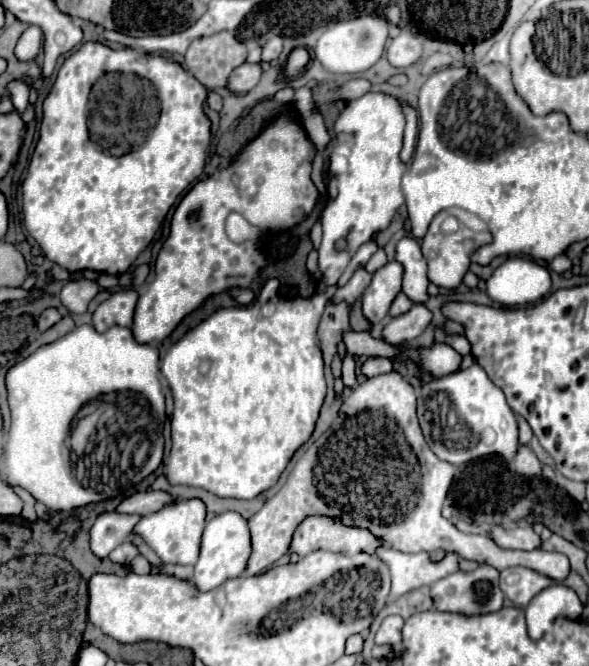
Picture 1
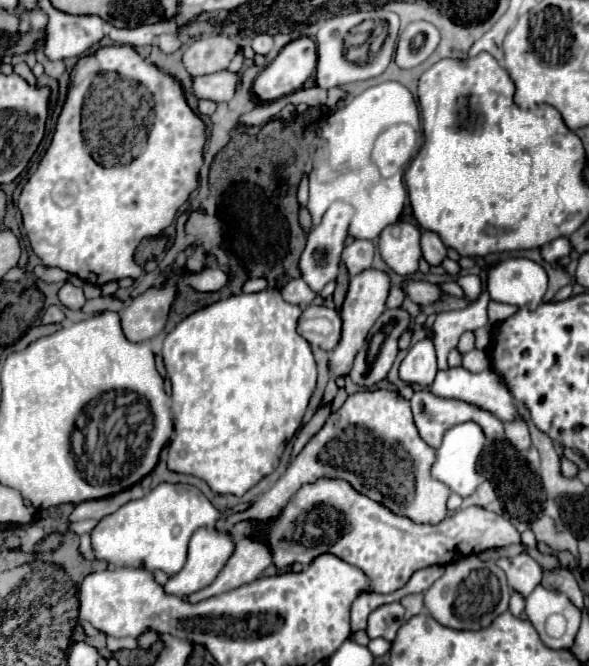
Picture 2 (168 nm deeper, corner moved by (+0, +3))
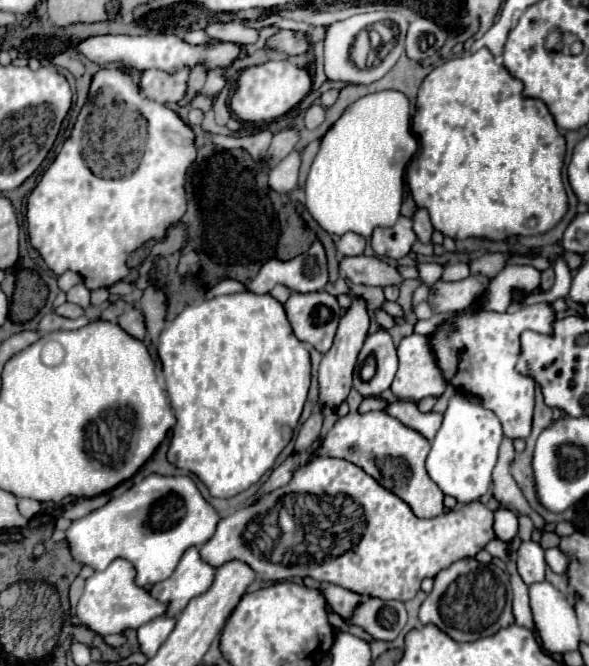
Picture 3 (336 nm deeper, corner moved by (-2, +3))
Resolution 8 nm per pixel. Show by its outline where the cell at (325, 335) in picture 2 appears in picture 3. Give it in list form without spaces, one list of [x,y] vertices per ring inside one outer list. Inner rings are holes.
[[[323,290],[313,294],[293,292],[291,298],[285,302],[285,312],[295,336],[301,342],[311,344],[321,354],[331,348],[341,318],[341,308],[335,296]]]

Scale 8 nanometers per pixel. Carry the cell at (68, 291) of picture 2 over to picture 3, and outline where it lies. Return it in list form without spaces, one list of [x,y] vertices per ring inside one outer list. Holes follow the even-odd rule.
[[[83,284],[73,286],[73,288],[67,292],[67,302],[75,302],[75,304],[87,308],[87,306],[89,306],[89,290],[87,290]]]

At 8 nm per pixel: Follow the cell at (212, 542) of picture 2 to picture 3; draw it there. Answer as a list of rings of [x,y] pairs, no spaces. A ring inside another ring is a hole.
[[[191,546],[177,564],[173,576],[169,576],[169,580],[153,584],[149,592],[159,602],[169,604],[167,616],[177,616],[191,598],[207,592],[213,582],[213,576],[215,568],[201,558],[195,546]]]

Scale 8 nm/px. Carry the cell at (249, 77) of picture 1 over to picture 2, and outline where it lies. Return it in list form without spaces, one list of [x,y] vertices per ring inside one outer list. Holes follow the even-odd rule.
[[[227,70],[209,76],[193,78],[193,94],[197,100],[213,100],[213,102],[227,102],[233,98],[237,90],[239,76]]]

